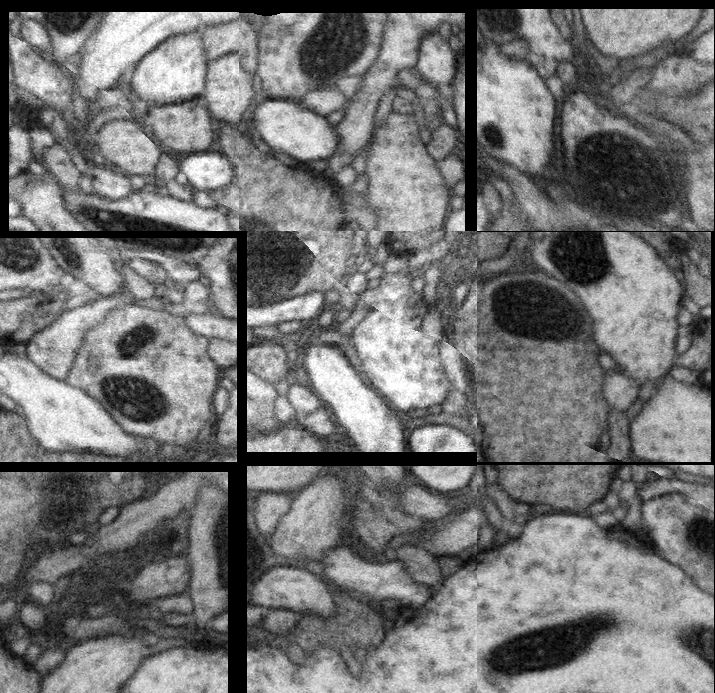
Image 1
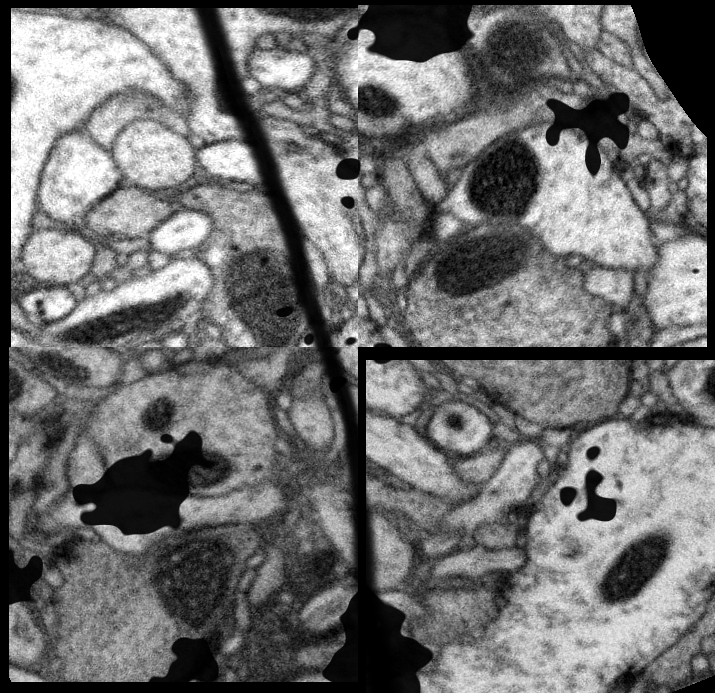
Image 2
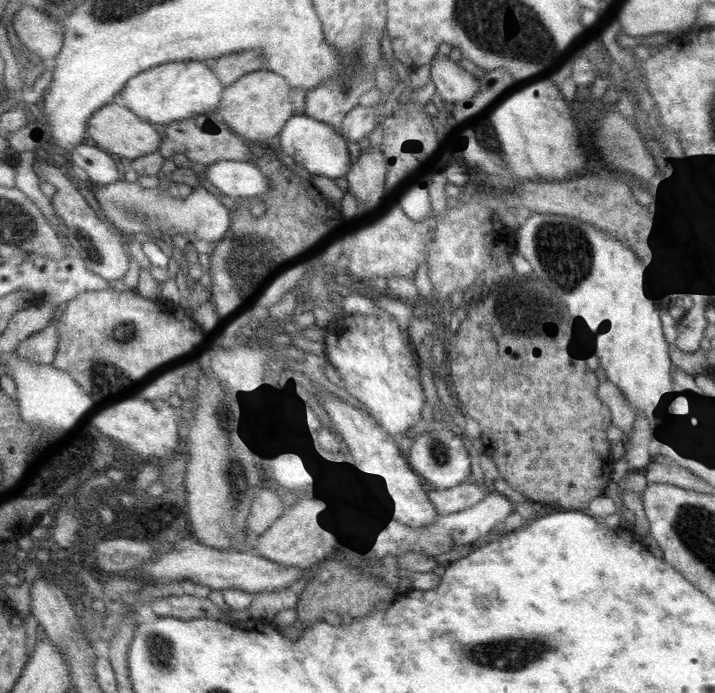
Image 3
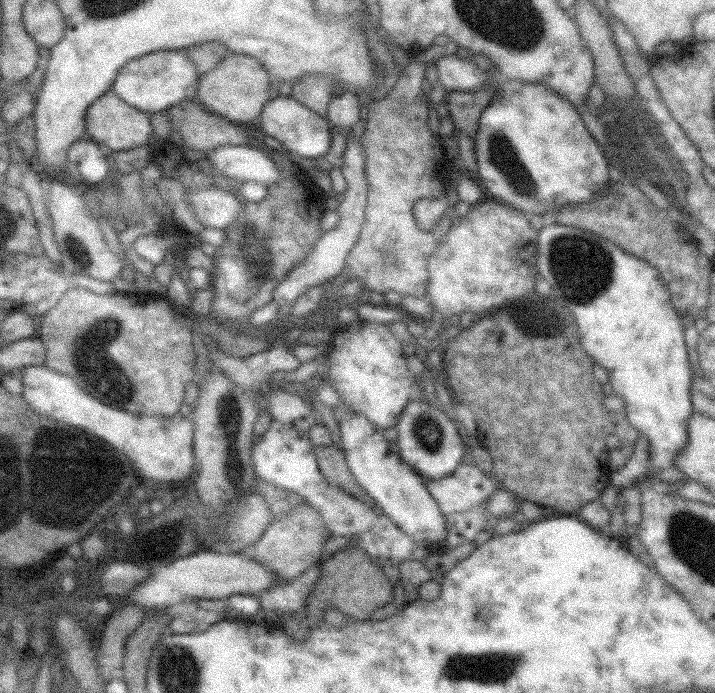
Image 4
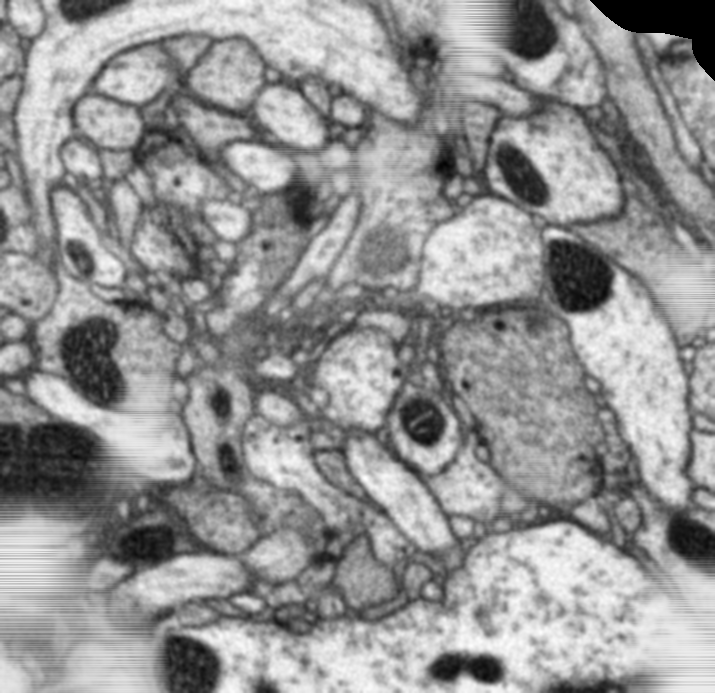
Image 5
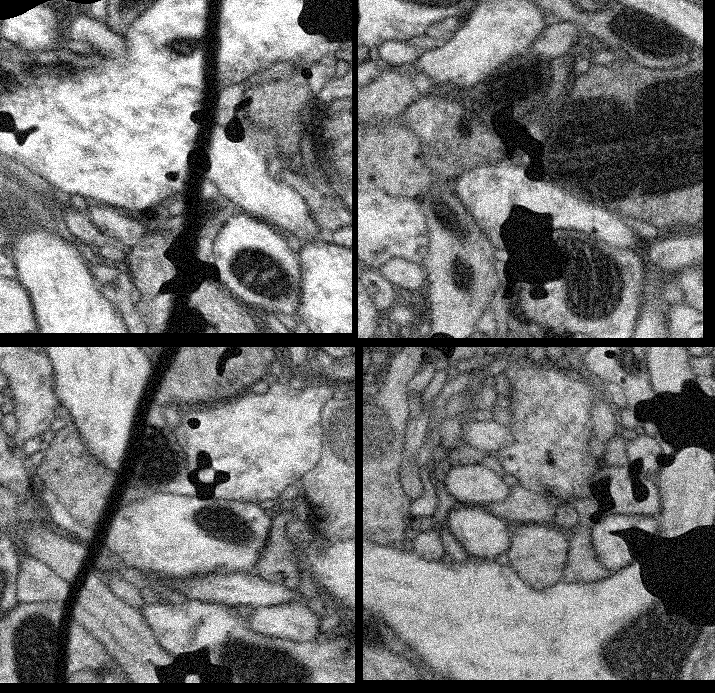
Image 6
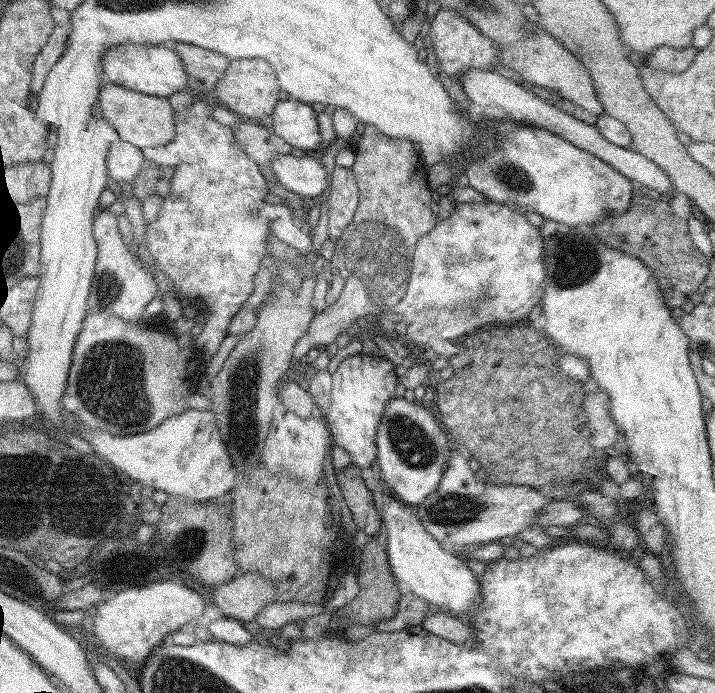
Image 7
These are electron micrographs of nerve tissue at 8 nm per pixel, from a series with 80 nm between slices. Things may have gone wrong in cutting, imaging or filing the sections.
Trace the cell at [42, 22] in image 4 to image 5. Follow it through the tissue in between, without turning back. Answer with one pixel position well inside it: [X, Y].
[26, 15]

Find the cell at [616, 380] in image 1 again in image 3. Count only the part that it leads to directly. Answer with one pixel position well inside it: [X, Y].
[622, 414]

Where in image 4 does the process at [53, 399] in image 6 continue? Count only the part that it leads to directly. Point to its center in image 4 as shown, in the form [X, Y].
[712, 350]

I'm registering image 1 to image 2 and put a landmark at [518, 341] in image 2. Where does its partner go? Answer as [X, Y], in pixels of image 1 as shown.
[521, 405]

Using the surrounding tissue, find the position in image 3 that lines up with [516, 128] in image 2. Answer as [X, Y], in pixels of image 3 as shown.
[584, 213]

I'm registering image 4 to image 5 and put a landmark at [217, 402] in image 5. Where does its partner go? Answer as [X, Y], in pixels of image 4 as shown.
[225, 397]

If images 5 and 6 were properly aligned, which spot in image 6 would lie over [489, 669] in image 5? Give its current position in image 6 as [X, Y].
[176, 51]

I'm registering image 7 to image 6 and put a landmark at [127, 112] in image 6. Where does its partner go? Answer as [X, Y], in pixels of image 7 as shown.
[549, 636]

